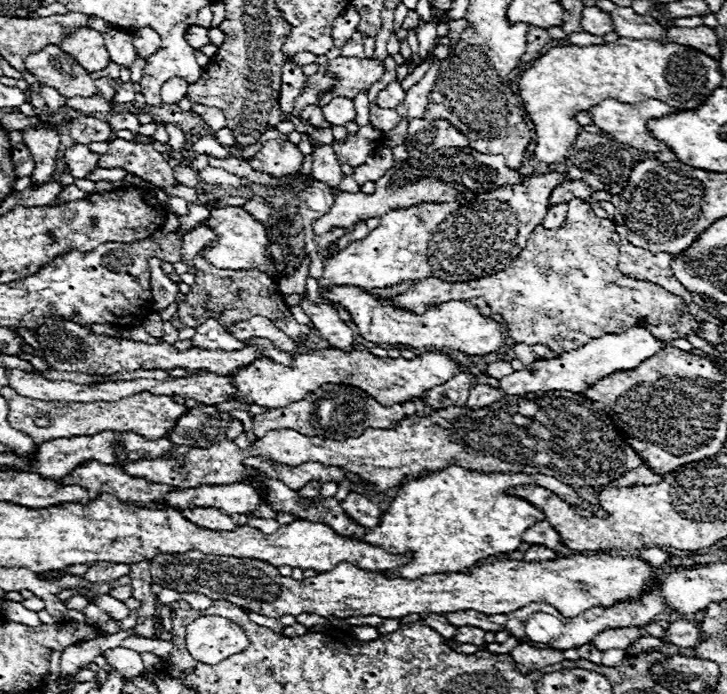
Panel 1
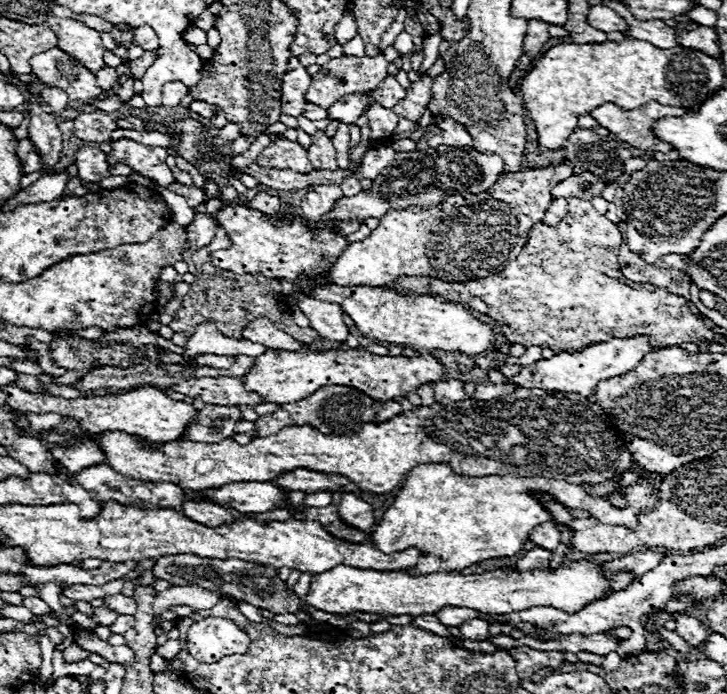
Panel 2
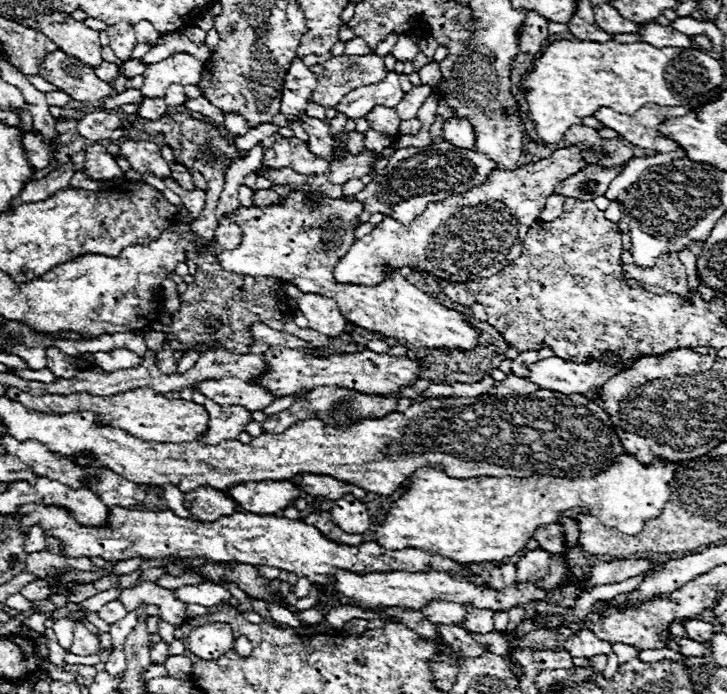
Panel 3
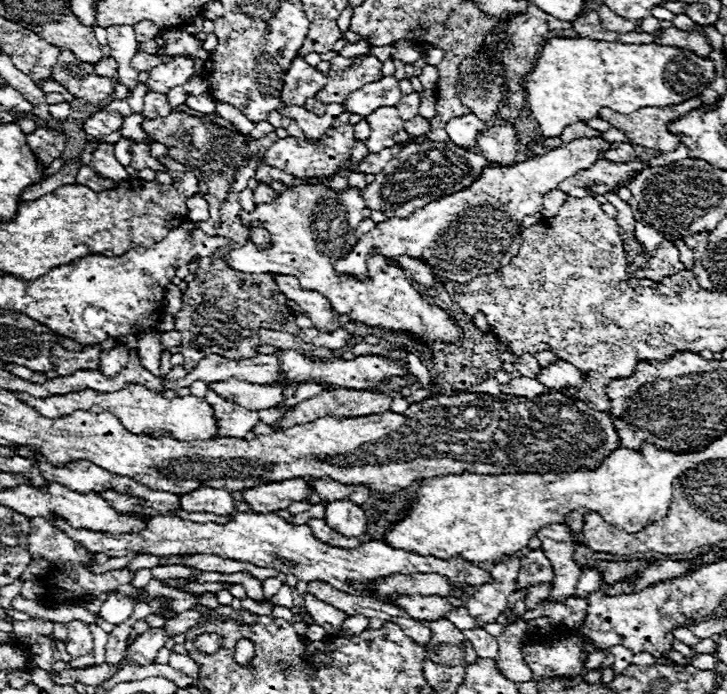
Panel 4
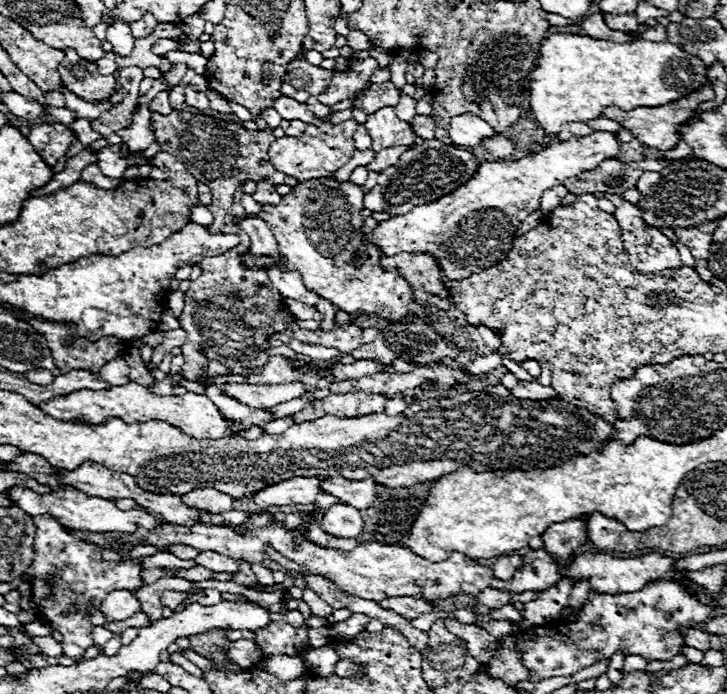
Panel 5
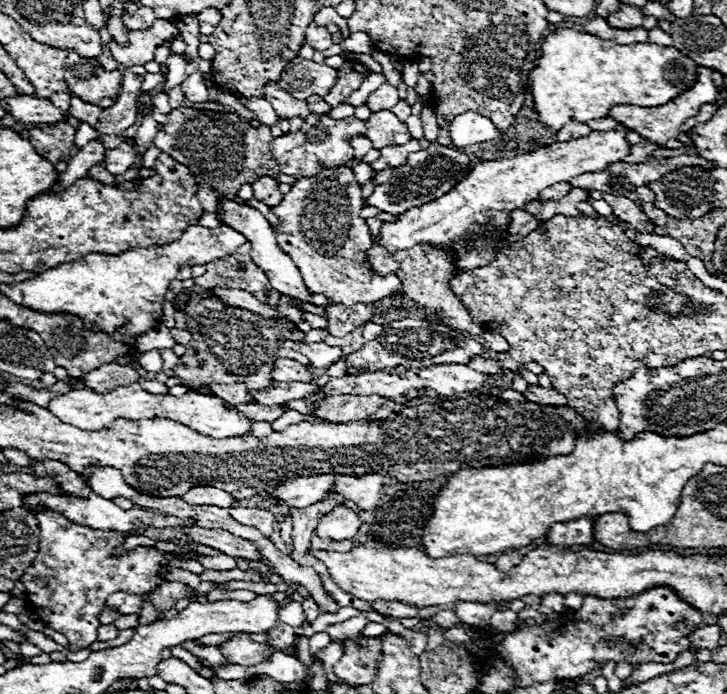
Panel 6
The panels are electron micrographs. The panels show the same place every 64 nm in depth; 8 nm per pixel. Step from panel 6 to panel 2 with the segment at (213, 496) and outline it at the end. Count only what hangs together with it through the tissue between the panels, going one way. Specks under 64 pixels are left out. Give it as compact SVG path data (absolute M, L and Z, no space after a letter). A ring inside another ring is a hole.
M200 498L200 500L186 500L182 506L184 516L190 516L190 520L198 520L198 524L206 524L206 526L218 526L222 522L232 522L232 510L216 504L208 498Z

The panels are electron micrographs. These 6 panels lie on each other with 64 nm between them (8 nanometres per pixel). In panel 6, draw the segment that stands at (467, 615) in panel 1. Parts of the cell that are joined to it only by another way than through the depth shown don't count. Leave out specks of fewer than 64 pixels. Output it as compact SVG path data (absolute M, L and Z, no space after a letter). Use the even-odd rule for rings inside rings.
M378 600L378 602L372 602L370 604L374 612L378 614L386 614L386 616L394 616L394 618L412 618L416 616L418 608L414 606L408 606L408 604L398 604L398 602L384 602L384 600Z

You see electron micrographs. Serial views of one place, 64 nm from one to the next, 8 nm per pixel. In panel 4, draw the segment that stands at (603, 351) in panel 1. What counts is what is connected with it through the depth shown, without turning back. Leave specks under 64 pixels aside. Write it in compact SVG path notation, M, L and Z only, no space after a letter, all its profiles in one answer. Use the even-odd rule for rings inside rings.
M556 360L548 368L540 370L538 380L542 380L542 384L546 384L546 388L556 390L556 388L562 388L564 384L570 384L570 386L582 384L580 376L582 376L582 372L578 372L578 368L574 368L572 364Z

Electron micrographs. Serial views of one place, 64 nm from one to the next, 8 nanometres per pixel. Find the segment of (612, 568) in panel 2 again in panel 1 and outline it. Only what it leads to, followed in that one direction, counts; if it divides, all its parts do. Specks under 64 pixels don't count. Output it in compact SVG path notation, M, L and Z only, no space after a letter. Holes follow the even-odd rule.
M658 547L643 549L634 557L642 559L652 567L658 567L668 559L668 553Z

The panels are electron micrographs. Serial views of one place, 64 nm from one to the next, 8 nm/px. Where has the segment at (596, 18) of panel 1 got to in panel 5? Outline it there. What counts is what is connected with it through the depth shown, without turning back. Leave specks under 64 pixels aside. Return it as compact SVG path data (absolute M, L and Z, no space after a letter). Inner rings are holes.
M634 12L630 14L622 14L622 16L612 16L612 14L602 14L606 24L610 24L610 28L614 30L622 30L622 32L636 32L640 28L638 16Z

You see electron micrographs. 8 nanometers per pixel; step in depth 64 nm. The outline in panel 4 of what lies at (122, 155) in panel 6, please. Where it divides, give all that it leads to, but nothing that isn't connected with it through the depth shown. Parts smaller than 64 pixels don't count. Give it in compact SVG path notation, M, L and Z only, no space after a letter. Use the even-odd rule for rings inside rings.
M100 144L92 152L92 162L90 166L104 178L112 178L114 182L124 182L128 180L126 168L116 160L114 156L114 144Z

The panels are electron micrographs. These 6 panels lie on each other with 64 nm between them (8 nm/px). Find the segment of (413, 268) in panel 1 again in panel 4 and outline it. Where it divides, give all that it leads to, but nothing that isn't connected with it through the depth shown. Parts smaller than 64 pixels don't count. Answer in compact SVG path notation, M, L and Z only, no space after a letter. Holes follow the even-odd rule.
M596 136L564 142L542 156L528 158L514 166L490 164L468 188L434 200L424 208L416 208L408 218L388 218L376 224L374 230L358 240L344 260L334 264L334 270L338 274L364 278L368 274L366 256L372 248L376 248L376 252L386 258L396 258L402 254L422 258L434 268L436 276L450 282L468 282L474 276L494 272L502 268L502 264L508 264L510 258L514 258L520 250L520 242L514 240L520 240L522 218L540 212L544 194L554 190L562 180L596 164L600 154L606 150L610 150L610 142Z

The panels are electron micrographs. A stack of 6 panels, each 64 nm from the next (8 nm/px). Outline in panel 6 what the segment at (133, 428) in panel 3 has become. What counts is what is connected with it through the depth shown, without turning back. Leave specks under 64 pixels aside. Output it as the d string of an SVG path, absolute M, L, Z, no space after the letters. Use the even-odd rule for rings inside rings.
M138 382L130 386L120 386L108 394L98 394L94 390L82 388L82 390L70 390L68 394L56 396L50 400L48 410L58 416L62 422L70 422L82 430L104 430L114 424L116 418L124 420L158 420L158 418L170 418L178 420L196 432L204 436L214 436L214 438L228 438L228 436L242 436L252 430L252 420L248 420L244 414L240 414L236 408L228 406L222 398L216 396L206 396L206 394L196 394L196 392L186 392L184 396L176 398L170 394L150 394L140 388Z

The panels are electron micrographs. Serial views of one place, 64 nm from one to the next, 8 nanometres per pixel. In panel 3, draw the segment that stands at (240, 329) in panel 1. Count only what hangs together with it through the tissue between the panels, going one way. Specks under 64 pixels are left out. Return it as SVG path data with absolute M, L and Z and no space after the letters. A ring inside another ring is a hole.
M256 322L256 324L250 328L250 332L252 332L254 340L266 342L266 344L270 344L270 346L300 348L300 350L304 350L304 348L312 348L310 342L304 342L304 340L292 336L292 334L286 334L286 332L278 332L278 330L274 330L274 328L270 328L270 326L262 324L262 322Z

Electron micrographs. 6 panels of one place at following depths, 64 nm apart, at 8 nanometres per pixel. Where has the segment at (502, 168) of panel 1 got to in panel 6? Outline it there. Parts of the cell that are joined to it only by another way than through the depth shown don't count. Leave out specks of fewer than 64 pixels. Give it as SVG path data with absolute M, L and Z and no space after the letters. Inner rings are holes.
M432 142L428 150L410 154L408 164L398 166L390 182L376 186L372 196L366 200L366 204L376 206L382 212L400 216L402 212L406 212L406 208L412 208L414 204L424 204L424 202L444 196L458 180L462 180L468 164L470 164L470 158L466 154L460 154L458 150L452 150L438 142Z

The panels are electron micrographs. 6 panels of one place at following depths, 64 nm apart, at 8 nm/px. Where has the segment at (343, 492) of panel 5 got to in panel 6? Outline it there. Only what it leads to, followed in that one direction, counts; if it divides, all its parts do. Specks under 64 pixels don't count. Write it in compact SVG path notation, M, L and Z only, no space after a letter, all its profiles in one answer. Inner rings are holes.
M368 474L364 478L354 476L338 476L338 484L334 484L332 492L340 492L346 496L346 500L356 502L362 510L376 508L382 498L384 488L384 476L380 474Z

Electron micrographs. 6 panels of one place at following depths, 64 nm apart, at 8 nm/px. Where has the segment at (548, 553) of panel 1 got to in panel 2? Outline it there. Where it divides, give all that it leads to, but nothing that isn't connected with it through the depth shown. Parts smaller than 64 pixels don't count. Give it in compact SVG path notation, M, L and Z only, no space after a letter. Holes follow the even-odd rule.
M542 548L528 550L516 562L516 570L518 572L532 572L532 570L538 570L538 568L546 568L546 550L542 550Z

